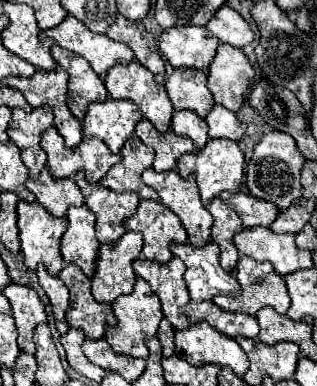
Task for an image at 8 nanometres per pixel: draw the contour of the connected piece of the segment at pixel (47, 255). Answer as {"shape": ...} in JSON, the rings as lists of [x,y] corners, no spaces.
{"shape":[[[18,201],[18,231],[20,247],[28,269],[36,269],[40,263],[48,273],[58,275],[64,267],[60,257],[60,237],[66,229],[66,217],[50,215],[40,203]]]}

